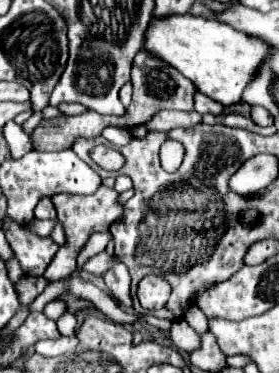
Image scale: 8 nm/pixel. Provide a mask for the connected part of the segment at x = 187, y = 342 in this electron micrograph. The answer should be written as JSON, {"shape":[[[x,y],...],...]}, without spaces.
{"shape":[[[186,320],[173,321],[169,333],[172,344],[182,351],[191,352],[197,349],[201,342],[198,334],[189,326]]]}

